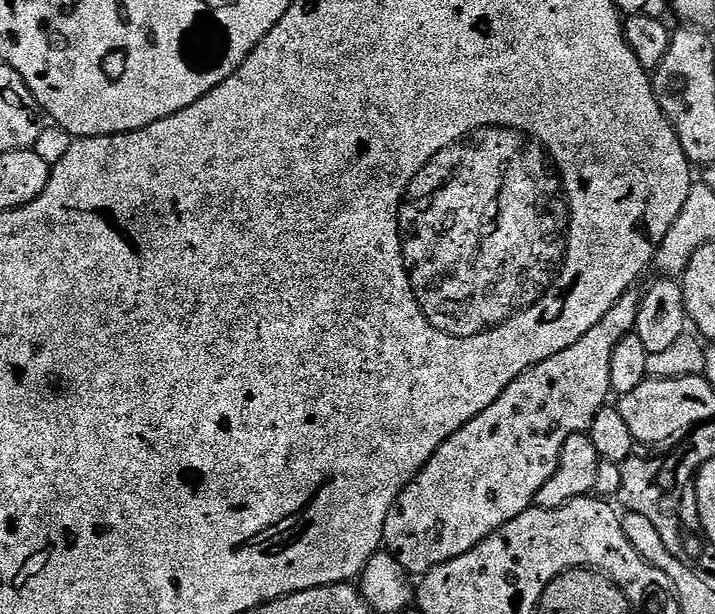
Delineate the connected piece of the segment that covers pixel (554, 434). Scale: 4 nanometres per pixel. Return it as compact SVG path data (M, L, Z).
M639 291L624 292L622 298L618 298L618 302L614 302L614 306L610 306L606 318L602 318L602 322L598 322L598 326L594 326L594 330L586 330L586 334L582 338L578 338L578 342L574 342L574 346L562 350L562 354L554 354L554 358L546 358L546 362L538 362L538 366L534 366L518 378L514 378L514 382L510 382L510 386L506 386L506 390L502 390L502 394L493 404L486 406L486 410L482 410L473 420L466 422L466 426L462 426L462 430L458 430L446 442L442 442L442 446L438 446L438 450L430 458L430 462L426 462L426 466L422 466L422 470L405 486L402 494L398 494L394 506L390 506L390 514L386 514L383 547L391 556L398 558L398 562L402 562L402 566L407 572L412 573L413 577L425 576L430 570L474 550L474 546L478 546L487 536L494 534L502 526L506 526L506 522L518 518L518 514L522 514L535 505L538 490L542 490L542 486L546 486L546 482L550 482L550 474L554 474L554 470L558 470L558 462L562 454L562 446L566 446L566 438L570 438L570 434L587 432L592 427L596 415L609 403L608 396L610 397L612 392L610 357L614 354L614 346L618 346L618 342L622 342L624 336L633 335L640 309L640 298Z

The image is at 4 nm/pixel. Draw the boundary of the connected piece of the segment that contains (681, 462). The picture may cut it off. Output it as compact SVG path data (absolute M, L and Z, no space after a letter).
M692 448L675 449L676 457L673 460L643 460L639 454L633 454L620 465L622 470L622 486L618 493L619 499L624 499L625 509L634 514L642 514L658 530L658 538L662 538L662 546L672 556L683 557L684 540L680 537L680 503L684 497L686 485L684 479L691 477L694 472L692 460L696 452Z

